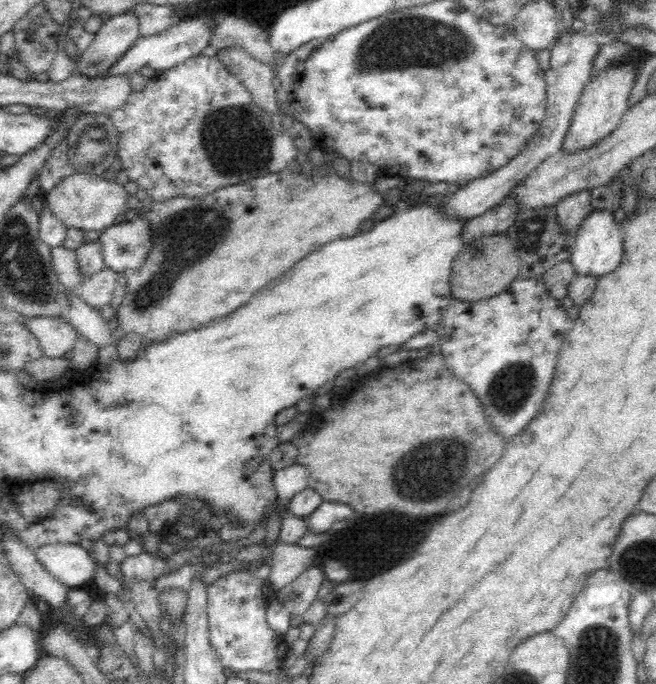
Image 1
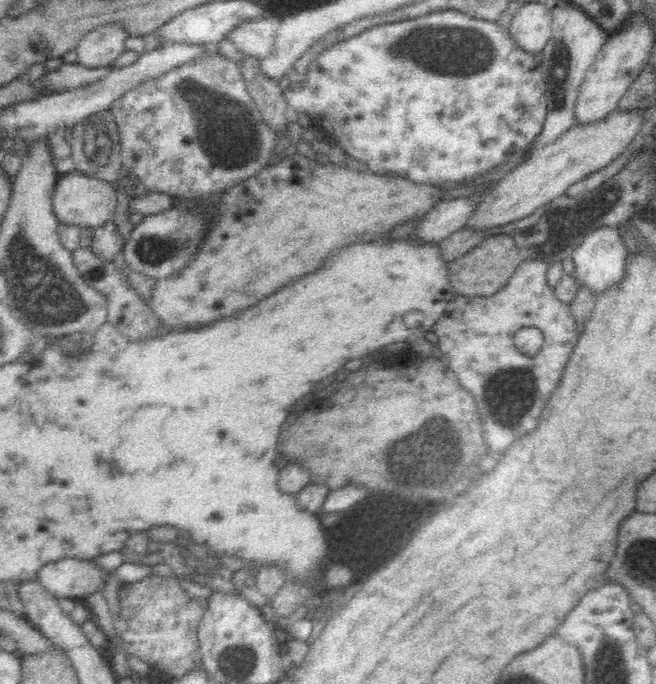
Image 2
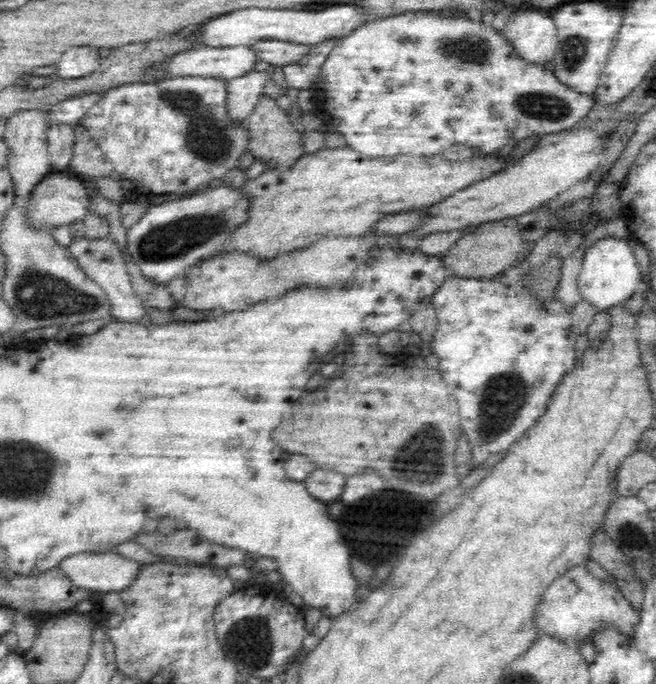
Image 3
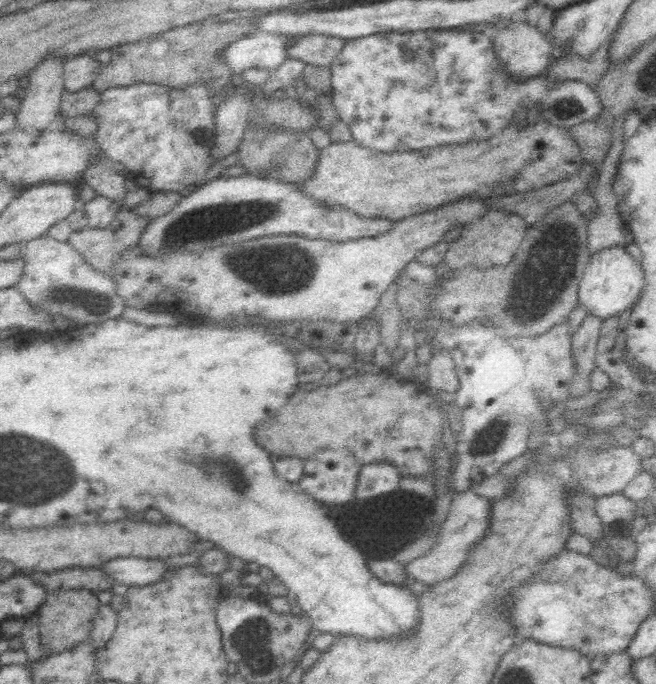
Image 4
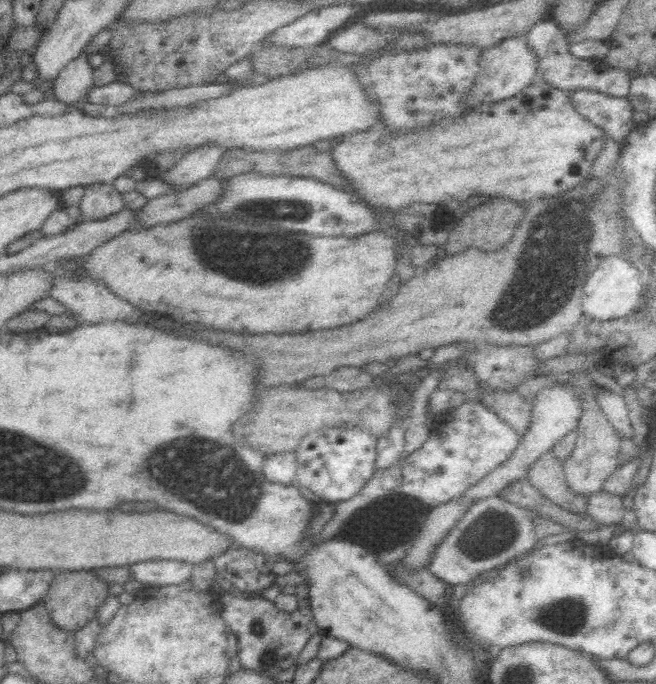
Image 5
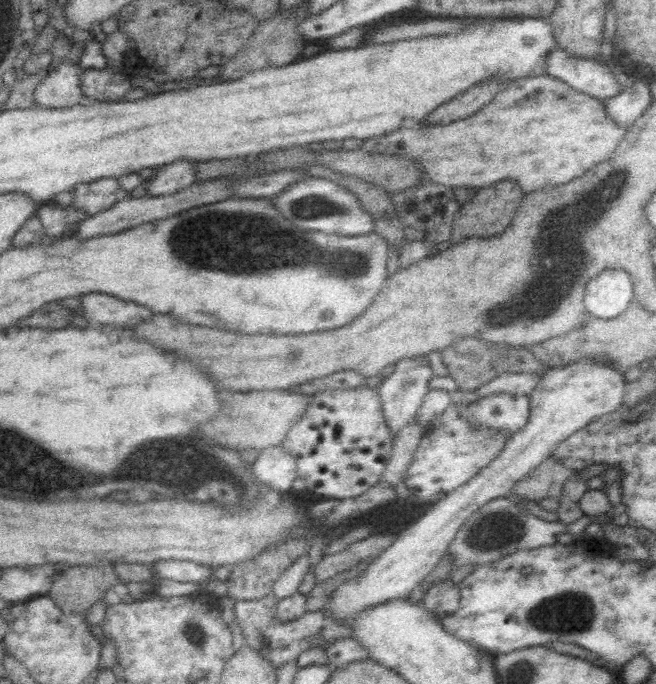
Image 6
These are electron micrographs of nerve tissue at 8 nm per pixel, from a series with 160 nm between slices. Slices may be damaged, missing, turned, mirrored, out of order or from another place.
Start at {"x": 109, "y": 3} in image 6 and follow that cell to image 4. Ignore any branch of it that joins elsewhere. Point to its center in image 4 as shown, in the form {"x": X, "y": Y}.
{"x": 39, "y": 109}

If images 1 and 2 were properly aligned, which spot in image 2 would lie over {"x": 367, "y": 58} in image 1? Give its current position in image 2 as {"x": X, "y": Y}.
{"x": 372, "y": 63}

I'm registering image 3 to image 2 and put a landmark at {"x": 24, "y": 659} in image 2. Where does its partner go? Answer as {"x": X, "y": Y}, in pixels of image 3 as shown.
{"x": 32, "y": 657}

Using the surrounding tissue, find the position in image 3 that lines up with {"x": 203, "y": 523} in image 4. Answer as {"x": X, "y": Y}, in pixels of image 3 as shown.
{"x": 208, "y": 519}

